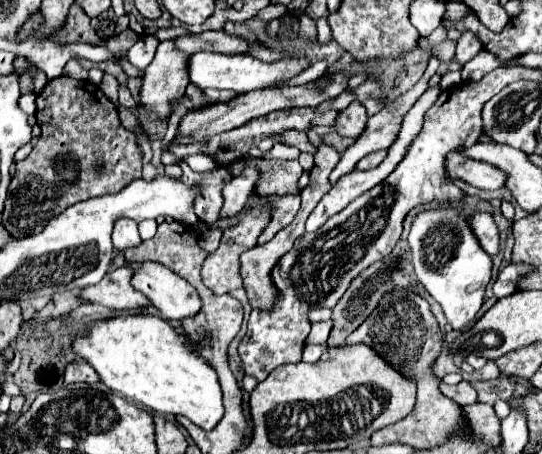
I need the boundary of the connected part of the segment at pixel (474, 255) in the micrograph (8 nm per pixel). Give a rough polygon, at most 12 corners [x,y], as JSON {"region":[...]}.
{"region":[[451,206],[421,212],[419,282],[461,332],[483,304],[489,254]]}

